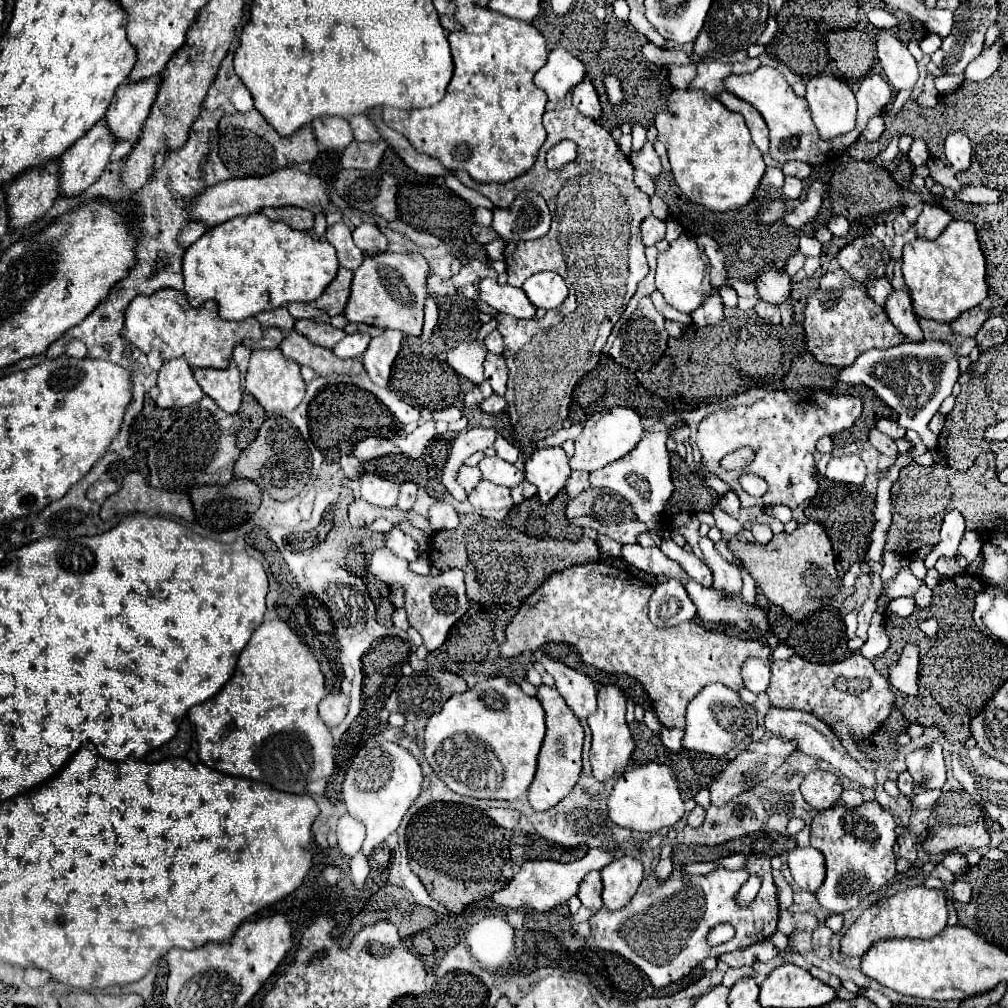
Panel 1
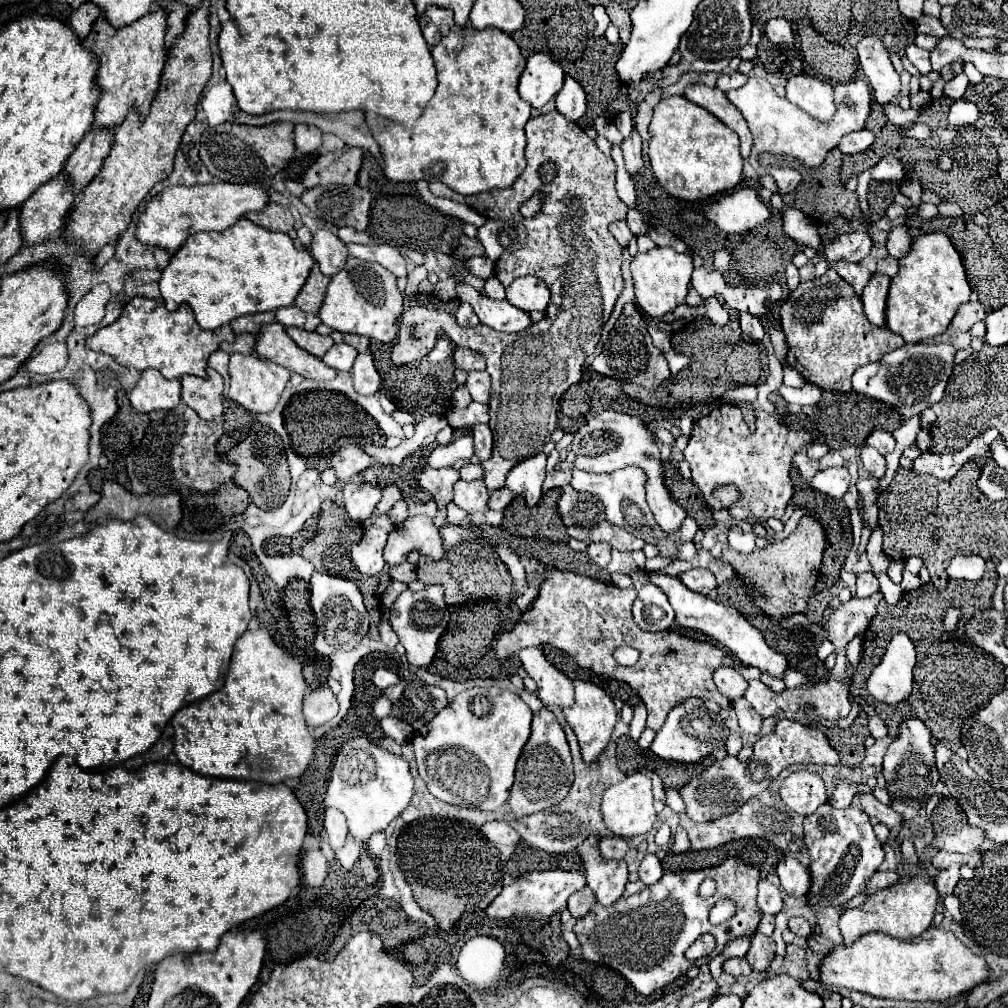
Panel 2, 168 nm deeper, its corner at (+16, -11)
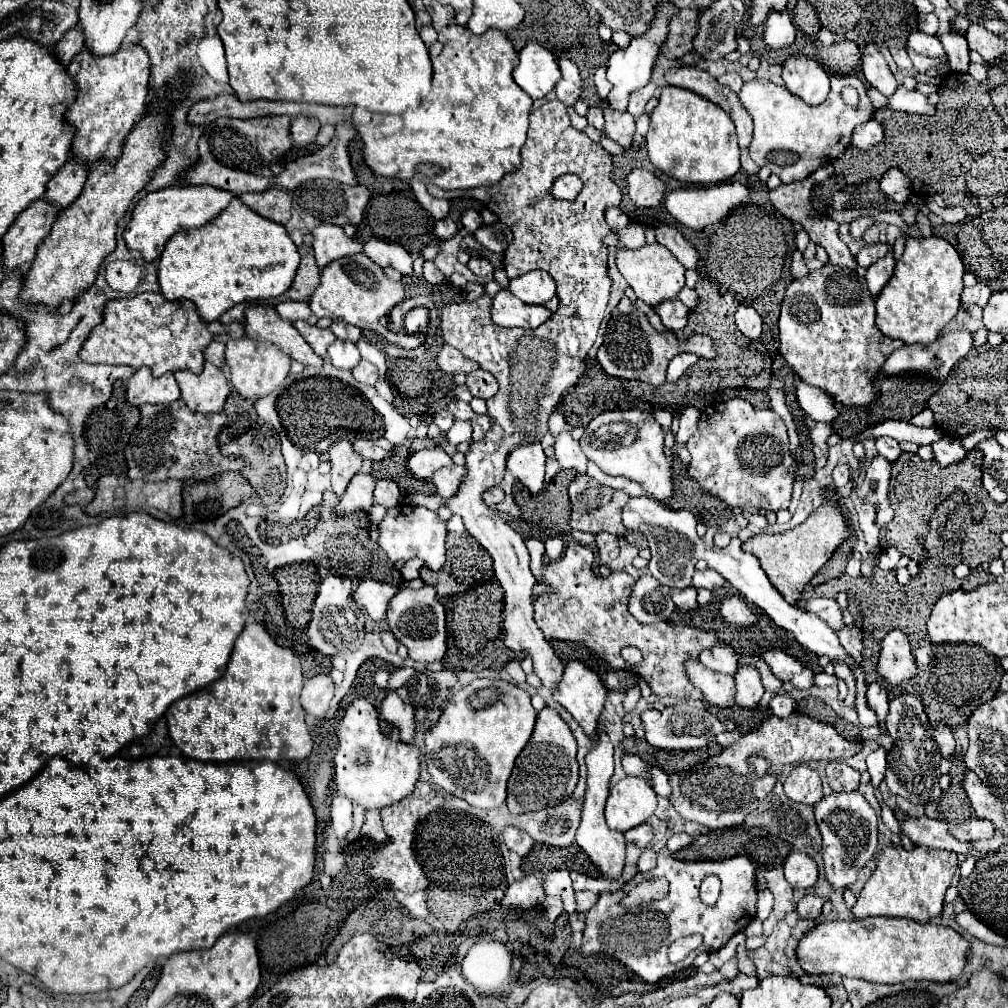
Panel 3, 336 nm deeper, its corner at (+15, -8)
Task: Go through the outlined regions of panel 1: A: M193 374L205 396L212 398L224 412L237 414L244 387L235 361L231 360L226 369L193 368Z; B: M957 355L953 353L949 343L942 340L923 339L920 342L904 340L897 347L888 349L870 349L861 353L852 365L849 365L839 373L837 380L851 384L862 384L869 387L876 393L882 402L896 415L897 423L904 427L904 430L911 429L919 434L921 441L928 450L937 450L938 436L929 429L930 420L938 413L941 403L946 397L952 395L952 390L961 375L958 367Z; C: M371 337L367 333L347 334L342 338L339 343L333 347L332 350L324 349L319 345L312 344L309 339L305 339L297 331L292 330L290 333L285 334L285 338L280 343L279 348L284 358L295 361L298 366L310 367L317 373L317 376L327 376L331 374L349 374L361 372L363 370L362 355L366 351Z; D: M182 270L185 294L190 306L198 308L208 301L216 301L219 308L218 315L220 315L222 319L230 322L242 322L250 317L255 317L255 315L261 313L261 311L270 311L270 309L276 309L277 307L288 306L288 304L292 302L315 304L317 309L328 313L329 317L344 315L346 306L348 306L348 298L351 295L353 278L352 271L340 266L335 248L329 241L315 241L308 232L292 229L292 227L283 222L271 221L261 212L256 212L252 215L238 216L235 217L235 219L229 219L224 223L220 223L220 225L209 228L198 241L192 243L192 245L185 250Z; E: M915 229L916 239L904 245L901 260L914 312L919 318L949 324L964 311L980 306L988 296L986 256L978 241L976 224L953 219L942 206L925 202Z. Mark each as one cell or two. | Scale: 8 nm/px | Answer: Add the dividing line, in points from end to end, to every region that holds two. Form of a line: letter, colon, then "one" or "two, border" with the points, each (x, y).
A: one
B: one
C: two, border (330, 350), (341, 358), (354, 356), (360, 358)
D: two, border (340, 266), (335, 277), (314, 303)
E: two, border (953, 219), (935, 238), (926, 239), (923, 236), (917, 236)

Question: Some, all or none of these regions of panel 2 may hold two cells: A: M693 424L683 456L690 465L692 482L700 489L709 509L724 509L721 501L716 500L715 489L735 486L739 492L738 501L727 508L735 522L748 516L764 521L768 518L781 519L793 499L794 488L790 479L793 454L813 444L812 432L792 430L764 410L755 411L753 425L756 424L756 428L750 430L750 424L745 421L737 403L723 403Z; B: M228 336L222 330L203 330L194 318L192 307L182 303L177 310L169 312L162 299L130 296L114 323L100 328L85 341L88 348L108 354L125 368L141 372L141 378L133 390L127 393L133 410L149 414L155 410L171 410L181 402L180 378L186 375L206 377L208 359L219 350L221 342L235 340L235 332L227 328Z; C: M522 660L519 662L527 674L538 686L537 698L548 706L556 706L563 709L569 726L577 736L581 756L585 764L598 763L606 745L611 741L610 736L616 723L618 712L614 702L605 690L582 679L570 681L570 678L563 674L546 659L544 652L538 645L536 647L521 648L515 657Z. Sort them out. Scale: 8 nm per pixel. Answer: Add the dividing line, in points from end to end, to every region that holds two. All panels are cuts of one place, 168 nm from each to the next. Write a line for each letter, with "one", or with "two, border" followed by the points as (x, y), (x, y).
A: one
B: two, border (141, 372), (146, 368), (153, 368), (157, 369), (168, 379), (179, 379)
C: two, border (572, 681), (572, 702), (563, 709)

